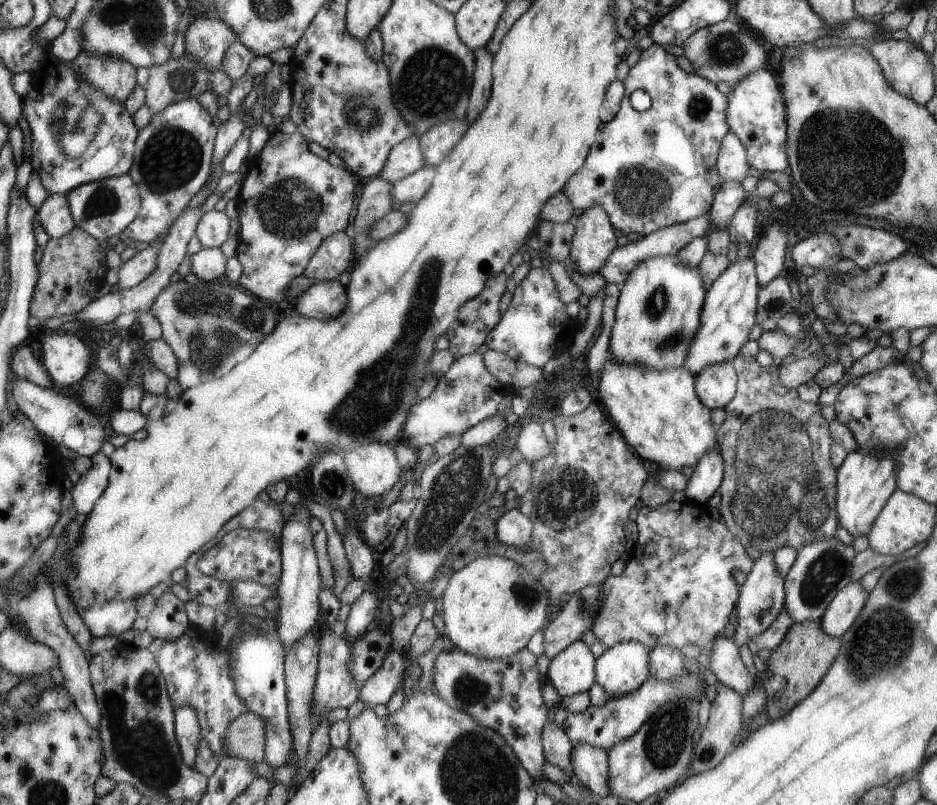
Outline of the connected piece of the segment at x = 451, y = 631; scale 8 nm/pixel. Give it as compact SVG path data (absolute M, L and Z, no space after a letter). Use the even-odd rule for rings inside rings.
M484 554L466 564L461 570L449 574L449 584L441 598L445 635L457 649L480 659L512 657L528 645L530 638L540 628L545 628L550 602L548 598L547 588L527 570L527 567L501 555Z

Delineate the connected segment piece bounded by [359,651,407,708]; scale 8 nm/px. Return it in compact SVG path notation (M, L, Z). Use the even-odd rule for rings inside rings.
M398 651L390 652L382 667L362 684L359 698L371 708L381 704L386 705L393 697L395 689L402 686L406 668L405 654Z

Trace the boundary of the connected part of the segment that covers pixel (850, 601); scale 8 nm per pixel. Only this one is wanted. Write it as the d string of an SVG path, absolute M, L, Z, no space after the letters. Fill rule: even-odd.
M859 580L844 586L820 619L823 632L832 637L843 638L858 621L863 607L867 605L868 596L869 593Z

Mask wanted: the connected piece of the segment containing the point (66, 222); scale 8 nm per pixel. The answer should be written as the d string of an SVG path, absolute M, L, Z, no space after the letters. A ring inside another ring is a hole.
M52 193L38 217L51 237L64 237L79 226L70 205L69 194Z

